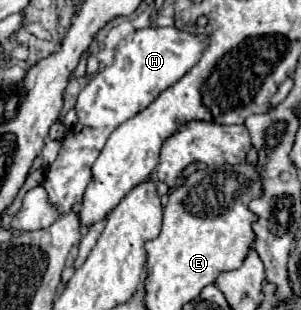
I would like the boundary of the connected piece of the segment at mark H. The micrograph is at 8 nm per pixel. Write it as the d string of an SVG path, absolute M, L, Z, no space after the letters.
M148 26L124 38L114 52L112 64L94 74L88 86L80 92L76 102L76 114L80 120L64 136L58 158L44 172L42 186L60 216L68 214L72 206L82 200L88 180L92 180L92 164L100 156L108 136L124 124L124 120L130 120L136 112L152 104L160 92L176 84L200 60L204 48L204 36L192 36L176 28Z

